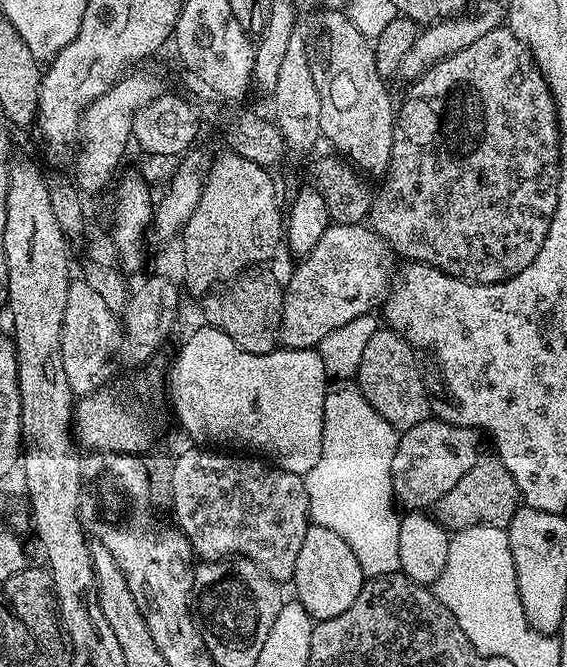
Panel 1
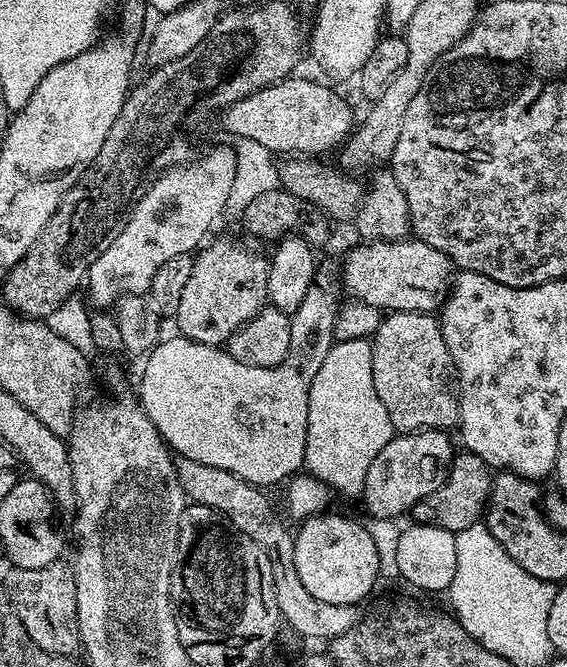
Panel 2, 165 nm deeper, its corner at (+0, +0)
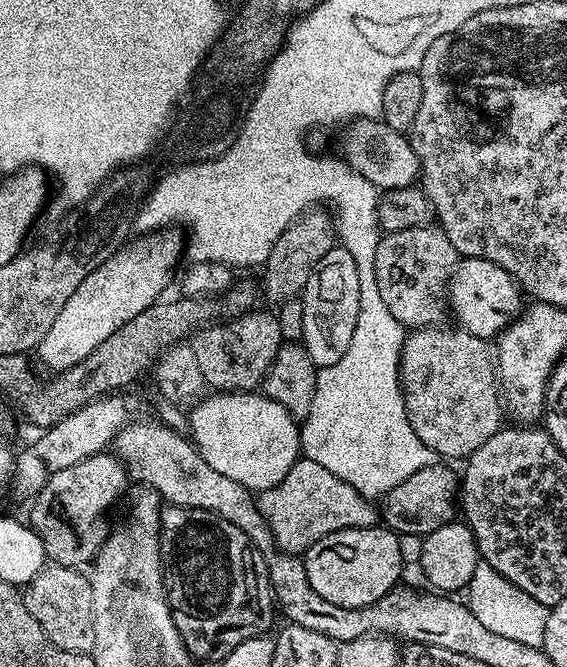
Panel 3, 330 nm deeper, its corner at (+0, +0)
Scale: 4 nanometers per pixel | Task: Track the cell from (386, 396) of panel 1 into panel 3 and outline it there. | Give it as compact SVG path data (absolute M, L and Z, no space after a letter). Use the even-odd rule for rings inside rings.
M448 327L418 328L409 331L405 335L404 348L400 352L400 388L404 391L403 402L406 406L406 414L408 415L410 426L414 426L414 434L418 434L418 438L422 438L422 442L426 442L426 446L430 446L430 450L434 450L437 457L447 458L449 461L460 459L460 461L463 461L465 458L471 456L474 450L478 450L478 446L482 446L482 442L486 442L486 438L490 438L496 432L500 431L502 427L500 419L505 419L506 412L502 407L502 393L498 387L494 356L490 351L489 345L478 336L472 336L470 333L457 330L455 327L452 327L453 329Z

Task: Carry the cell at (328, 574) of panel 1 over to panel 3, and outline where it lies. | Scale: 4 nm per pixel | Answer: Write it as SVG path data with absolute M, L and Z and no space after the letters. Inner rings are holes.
M373 526L370 528L347 528L326 534L318 538L302 553L306 566L306 578L310 578L310 586L326 598L326 602L334 602L334 606L343 608L361 608L368 606L392 591L401 583L400 571L406 565L406 559L400 549L400 536L387 526Z

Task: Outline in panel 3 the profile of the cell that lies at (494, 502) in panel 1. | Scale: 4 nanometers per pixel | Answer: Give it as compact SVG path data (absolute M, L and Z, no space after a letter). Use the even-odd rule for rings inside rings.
M437 462L398 482L398 486L394 486L382 498L383 523L400 536L420 537L428 536L444 524L451 523L458 512L458 476L447 466L447 463Z

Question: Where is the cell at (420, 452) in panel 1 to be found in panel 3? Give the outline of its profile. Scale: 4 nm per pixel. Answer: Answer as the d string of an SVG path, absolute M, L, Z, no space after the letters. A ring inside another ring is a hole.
M307 458L297 460L295 466L278 482L278 486L268 488L262 493L258 500L260 512L272 532L275 547L282 552L302 554L318 538L322 538L331 532L346 530L347 528L370 528L377 523L378 508L371 499L354 490L354 486L341 484L336 481L334 474L326 470L326 466L318 466L318 462Z

